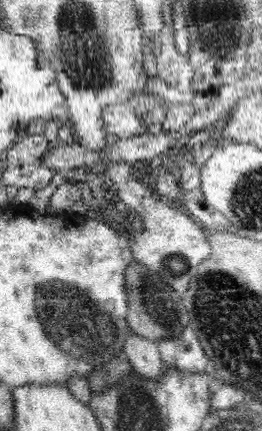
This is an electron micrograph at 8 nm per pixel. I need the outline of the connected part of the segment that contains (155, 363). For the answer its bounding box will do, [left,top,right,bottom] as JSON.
[123,330,162,379]

